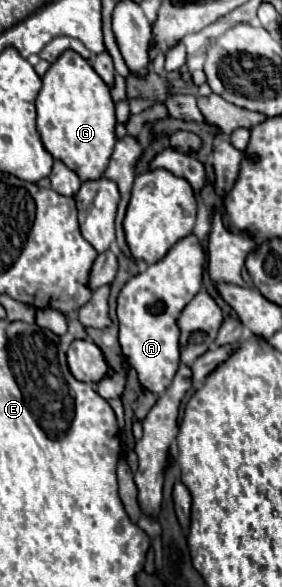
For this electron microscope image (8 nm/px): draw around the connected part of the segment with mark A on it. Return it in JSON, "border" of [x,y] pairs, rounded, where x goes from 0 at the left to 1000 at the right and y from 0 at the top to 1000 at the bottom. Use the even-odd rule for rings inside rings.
{"border":[[[684,400],[628,411],[592,434],[528,451],[514,465],[465,472],[415,506],[415,540],[422,540],[422,584],[457,622],[486,632],[493,652],[571,673],[613,649],[635,629],[635,537],[677,516],[677,509],[713,492],[727,431]]]}

